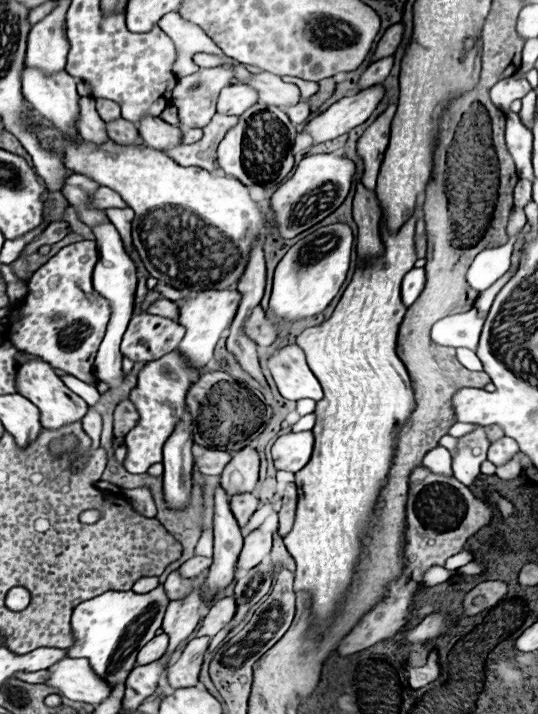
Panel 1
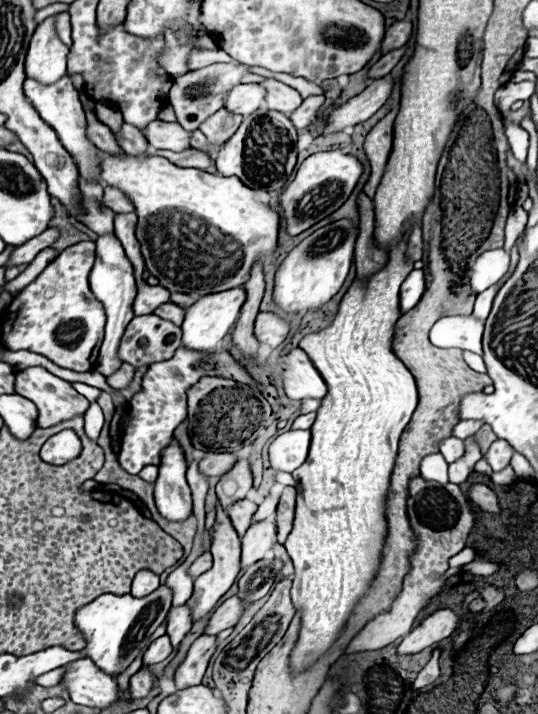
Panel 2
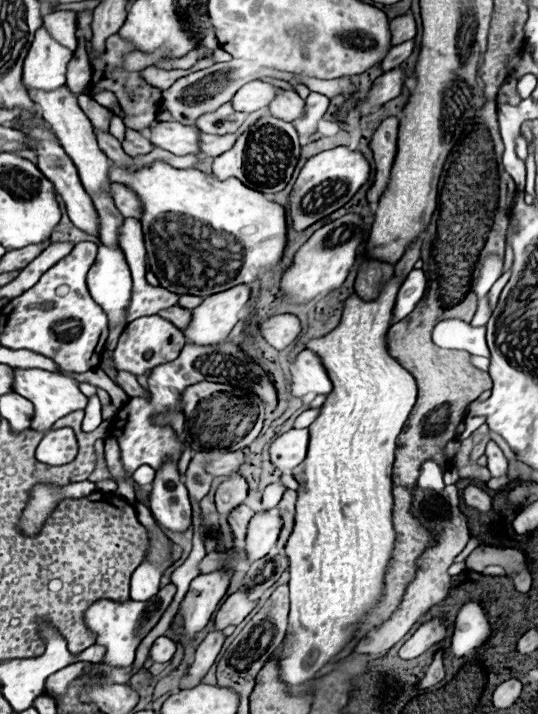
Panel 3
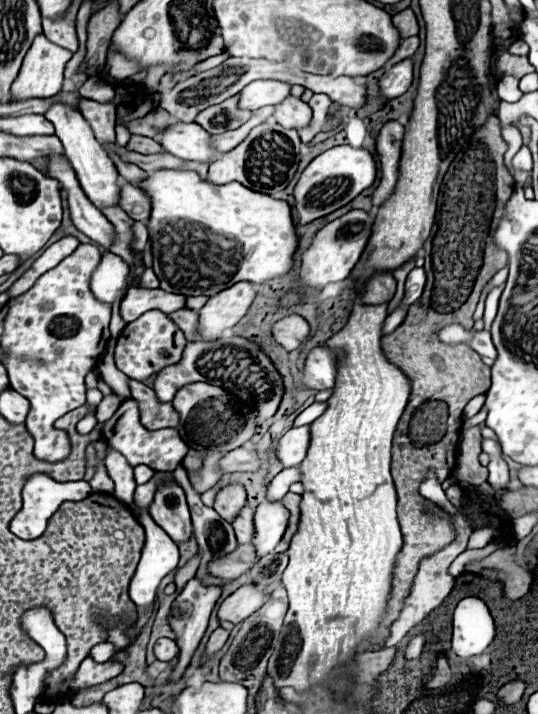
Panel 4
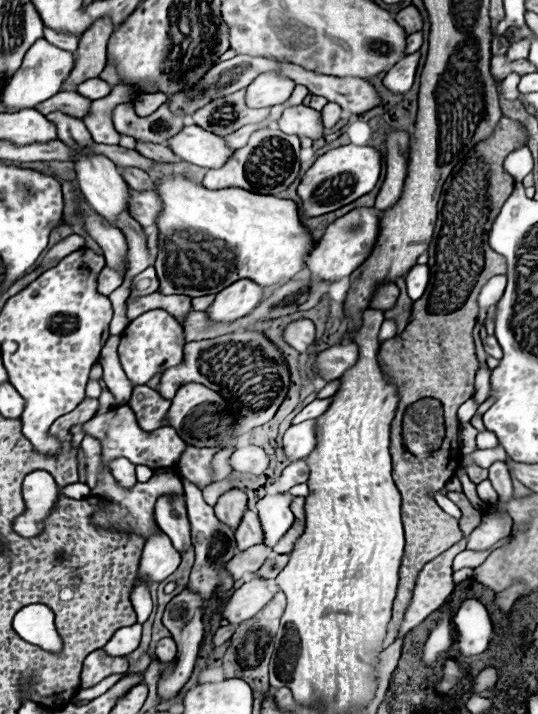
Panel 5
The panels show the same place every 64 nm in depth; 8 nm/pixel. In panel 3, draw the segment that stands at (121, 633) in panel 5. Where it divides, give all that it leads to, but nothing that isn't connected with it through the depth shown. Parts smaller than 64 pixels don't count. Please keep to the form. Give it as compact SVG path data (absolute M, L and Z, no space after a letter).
M90 646L90 648L86 648L86 652L84 654L80 654L80 656L76 656L78 660L86 660L86 662L92 662L92 664L100 664L102 662L102 658L104 658L104 646Z

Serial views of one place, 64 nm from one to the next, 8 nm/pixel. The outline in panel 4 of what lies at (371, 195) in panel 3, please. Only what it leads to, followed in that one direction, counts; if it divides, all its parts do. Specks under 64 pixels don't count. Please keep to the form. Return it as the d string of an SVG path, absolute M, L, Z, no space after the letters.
M388 122L378 134L376 152L380 160L380 184L372 196L374 206L382 206L396 188L398 182L398 166L400 166L400 154L402 154L402 138L404 138L404 126L398 122Z

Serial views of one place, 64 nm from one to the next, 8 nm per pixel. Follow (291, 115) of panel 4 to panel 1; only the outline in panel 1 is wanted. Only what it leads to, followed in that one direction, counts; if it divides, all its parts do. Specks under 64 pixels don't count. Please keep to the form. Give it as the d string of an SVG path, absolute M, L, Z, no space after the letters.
M262 72L262 74L254 74L252 80L248 80L246 84L252 84L252 88L256 88L260 92L260 100L278 108L288 108L300 102L300 90L294 84L282 82L280 76L270 74L270 72Z

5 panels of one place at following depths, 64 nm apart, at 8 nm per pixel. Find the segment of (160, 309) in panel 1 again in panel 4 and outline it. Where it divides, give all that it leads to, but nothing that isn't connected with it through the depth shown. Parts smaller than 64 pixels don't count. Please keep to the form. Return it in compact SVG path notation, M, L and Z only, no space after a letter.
M184 308L184 312L174 312L174 314L168 314L168 316L180 326L180 330L186 334L188 342L194 342L198 338L196 336L196 320L198 320L198 312L196 310Z

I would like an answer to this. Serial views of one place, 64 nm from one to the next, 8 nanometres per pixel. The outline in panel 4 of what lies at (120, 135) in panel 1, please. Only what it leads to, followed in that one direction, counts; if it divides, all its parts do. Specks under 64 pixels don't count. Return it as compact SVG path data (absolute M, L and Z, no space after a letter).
M132 136L130 144L126 148L140 152L140 154L162 154L164 152L164 148L160 144L156 144L154 140L148 140L144 136Z

